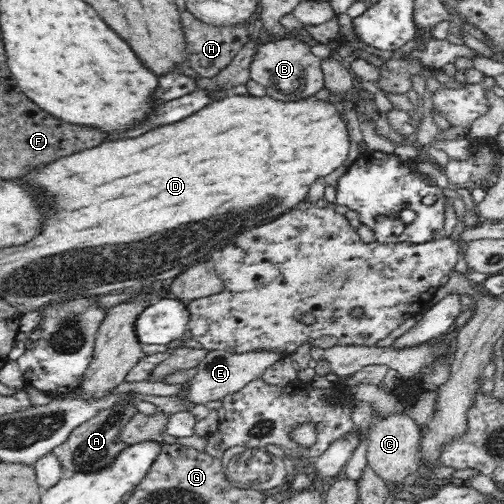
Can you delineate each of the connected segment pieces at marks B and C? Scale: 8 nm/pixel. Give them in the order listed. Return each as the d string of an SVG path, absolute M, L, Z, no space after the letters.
M275 38L264 42L254 53L250 66L251 79L265 86L268 94L278 100L312 97L325 86L321 59L311 51L313 41L299 38Z
M406 410L377 420L365 435L367 438L367 464L382 480L395 487L410 474L418 472L421 446L421 428Z

